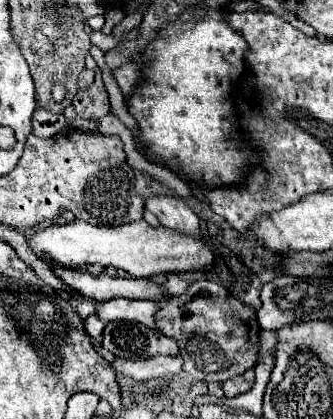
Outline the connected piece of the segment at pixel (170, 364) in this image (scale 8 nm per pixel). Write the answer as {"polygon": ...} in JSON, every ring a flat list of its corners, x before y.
{"polygon":[[177,355,177,357,151,357,151,359,137,359,137,361,131,361,131,359,123,359,123,357,117,357,111,367,125,375,125,377,131,377,131,379,157,379,157,377,163,377,163,375,169,375,169,373,181,373,181,365,183,365,183,359]]}

